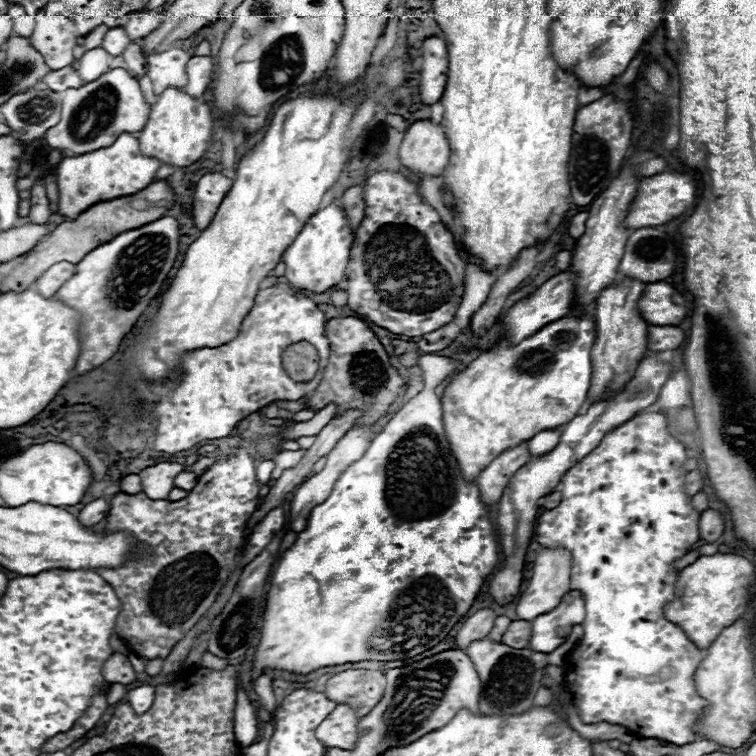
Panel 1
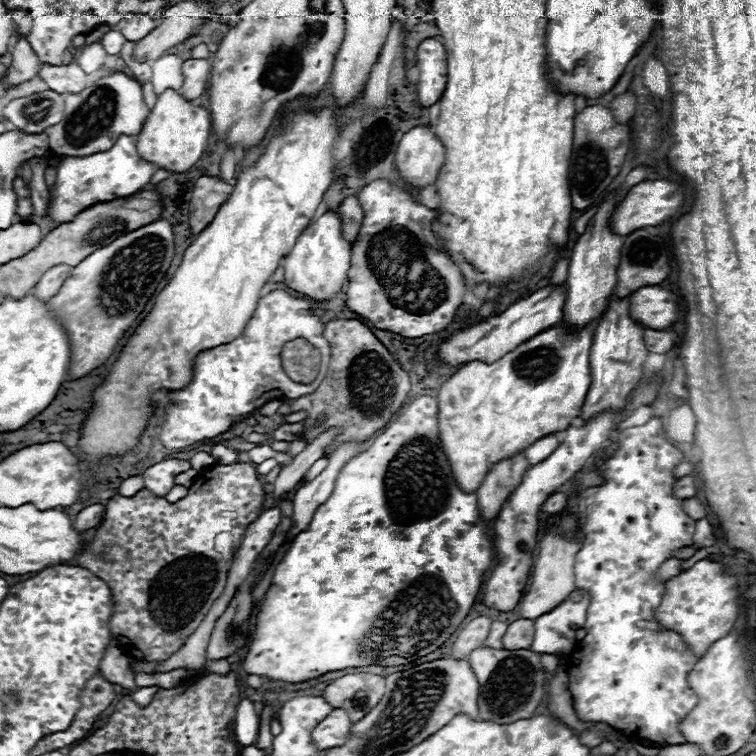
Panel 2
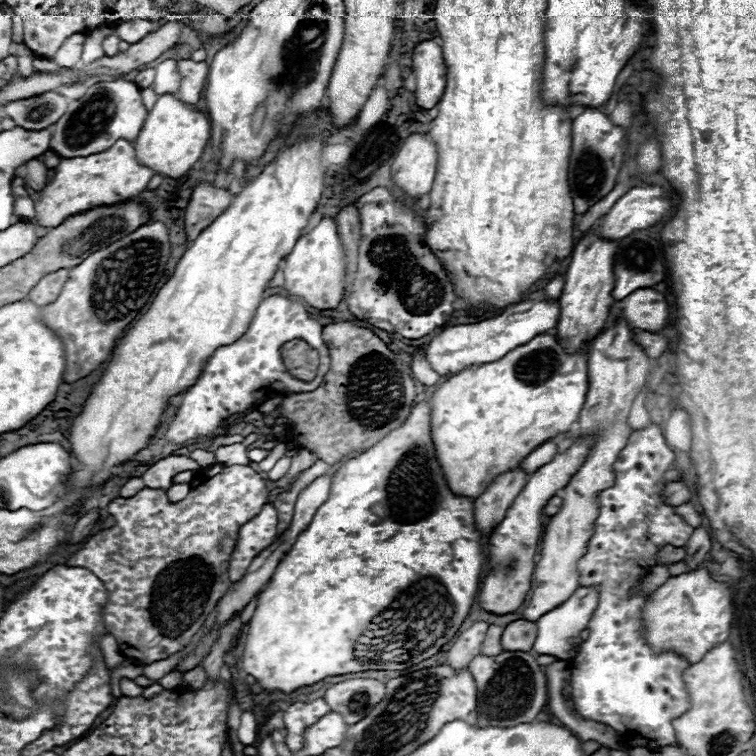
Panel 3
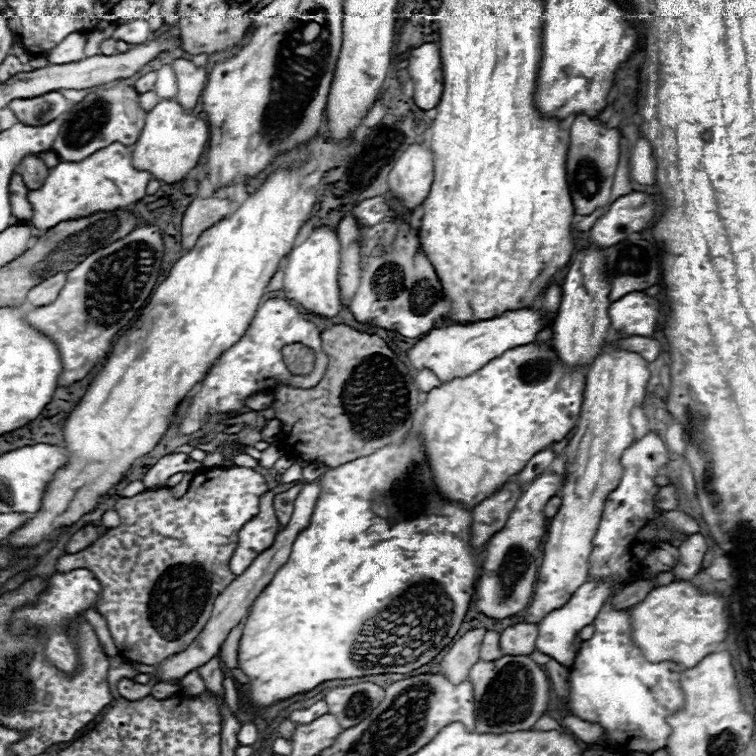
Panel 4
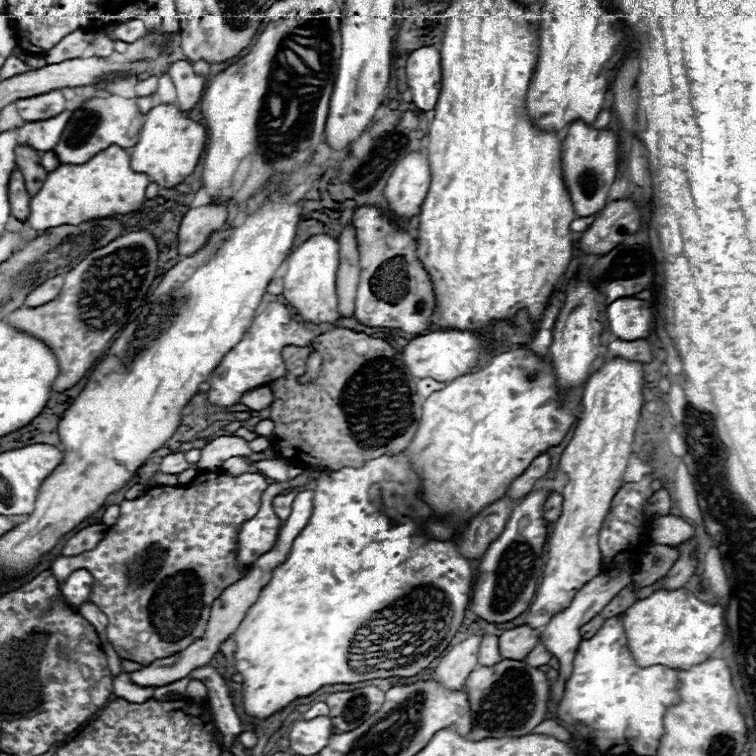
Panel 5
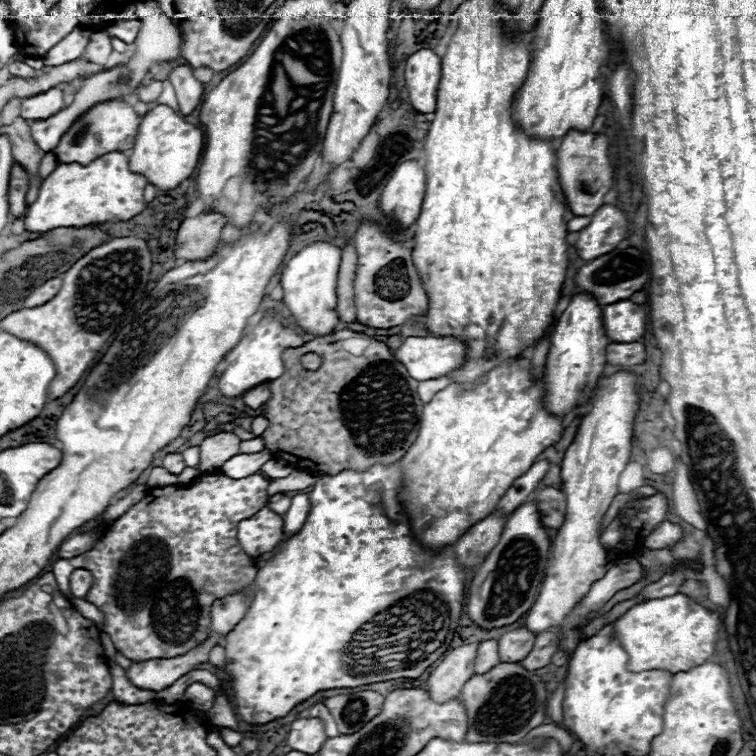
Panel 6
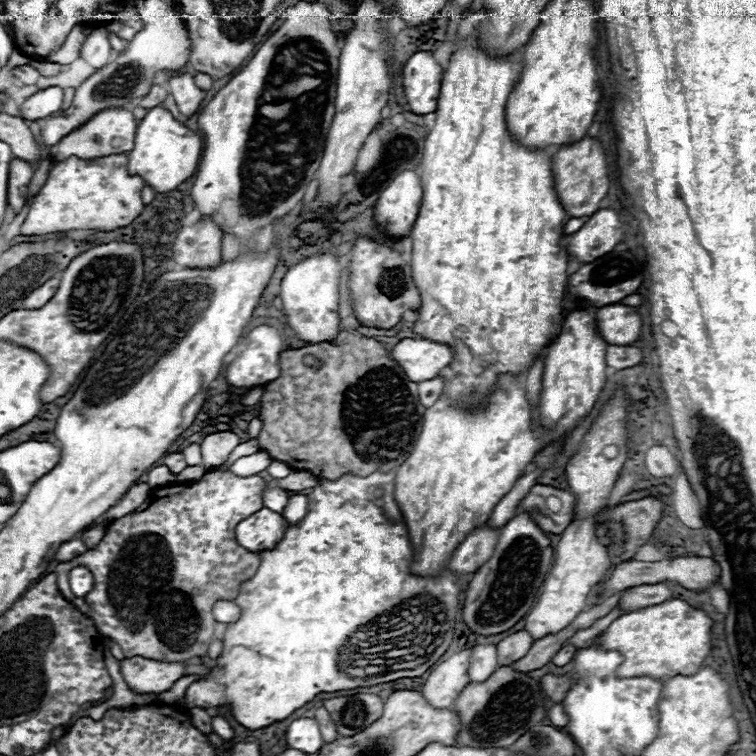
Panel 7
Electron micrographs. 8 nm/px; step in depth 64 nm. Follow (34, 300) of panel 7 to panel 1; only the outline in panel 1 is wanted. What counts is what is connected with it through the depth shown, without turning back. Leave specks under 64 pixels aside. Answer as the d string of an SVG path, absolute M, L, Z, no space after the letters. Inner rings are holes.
M58 262L58 264L50 266L50 268L36 280L34 288L36 288L42 296L52 298L52 296L58 292L58 288L60 288L72 274L74 274L74 264L70 264L70 262Z

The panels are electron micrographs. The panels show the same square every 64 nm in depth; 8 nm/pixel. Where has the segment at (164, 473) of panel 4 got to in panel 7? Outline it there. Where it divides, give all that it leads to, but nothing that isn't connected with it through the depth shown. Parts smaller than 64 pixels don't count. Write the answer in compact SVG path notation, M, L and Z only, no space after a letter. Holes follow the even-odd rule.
M174 452L174 454L164 456L164 464L170 468L170 472L172 472L172 474L180 474L180 472L186 468L184 454L182 454L182 452Z

